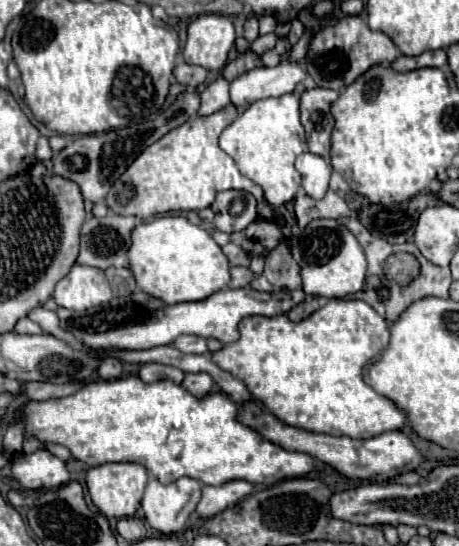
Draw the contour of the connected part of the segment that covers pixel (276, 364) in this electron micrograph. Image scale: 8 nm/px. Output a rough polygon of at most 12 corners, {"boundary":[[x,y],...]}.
{"boundary":[[361,300],[243,318],[211,352],[289,426],[373,438],[389,324]]}

